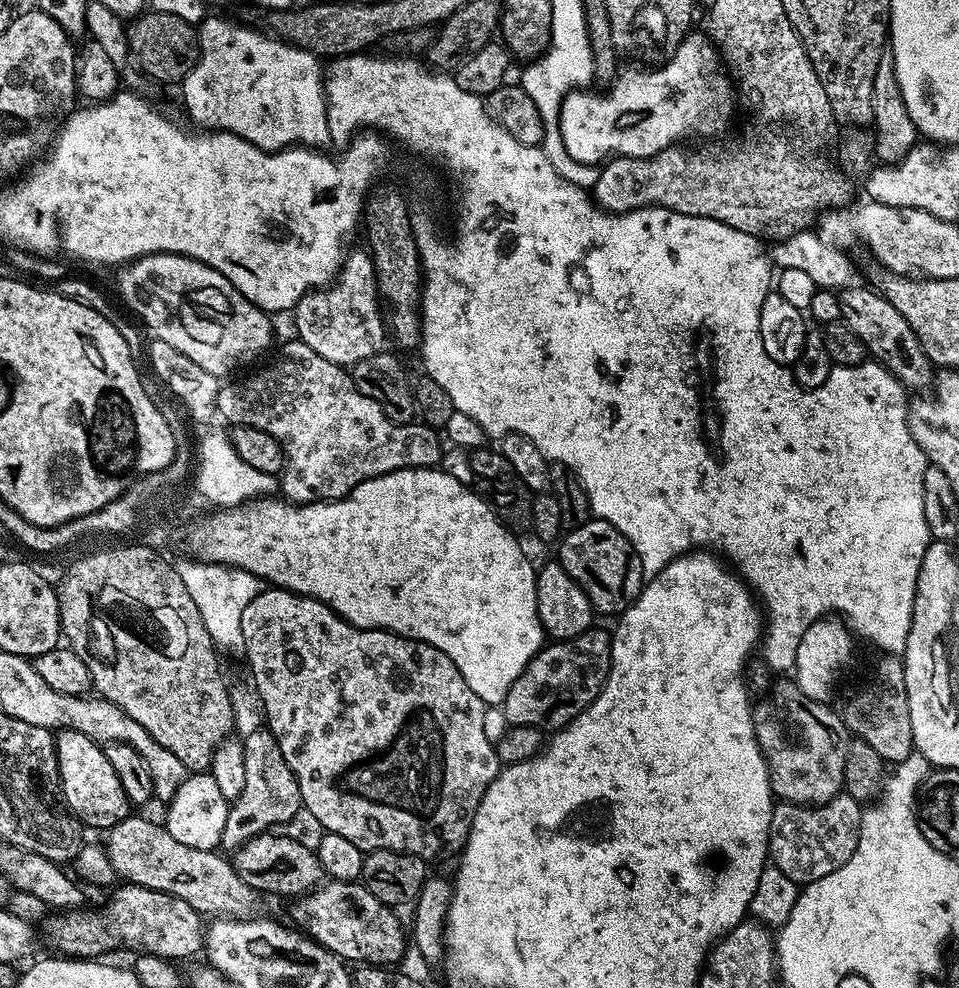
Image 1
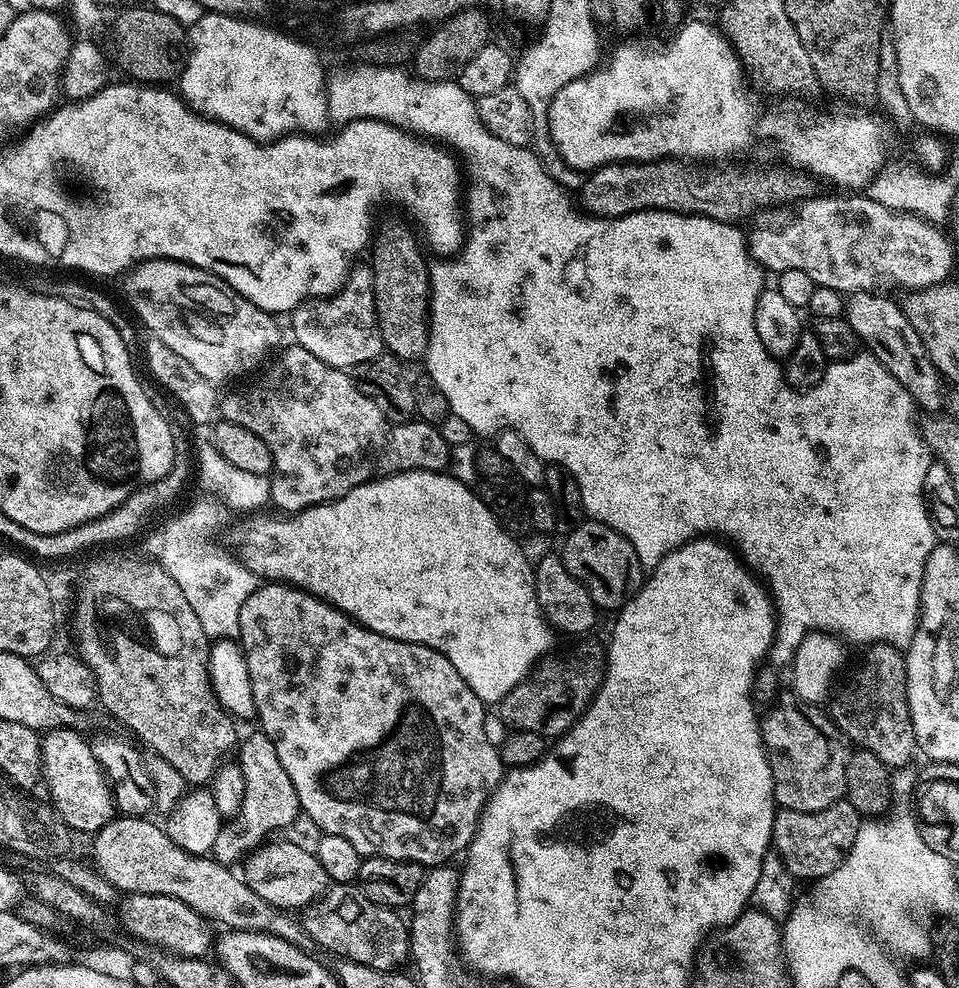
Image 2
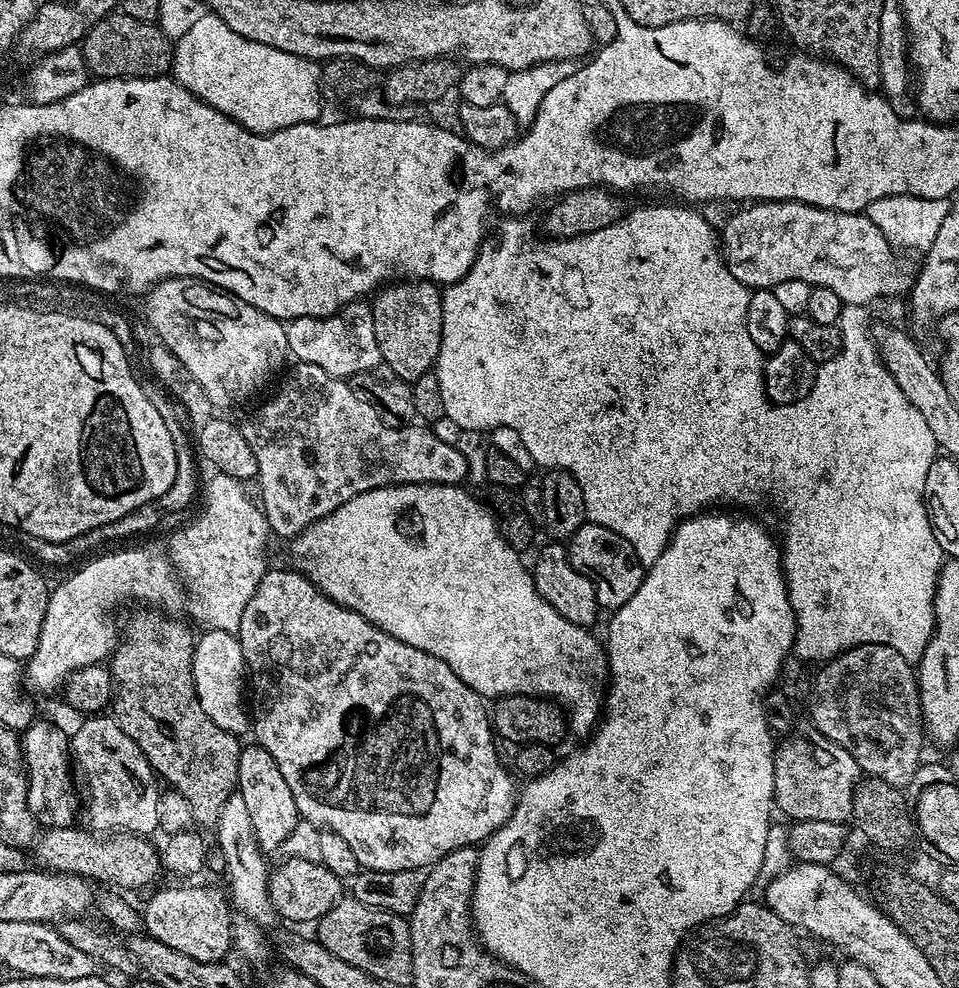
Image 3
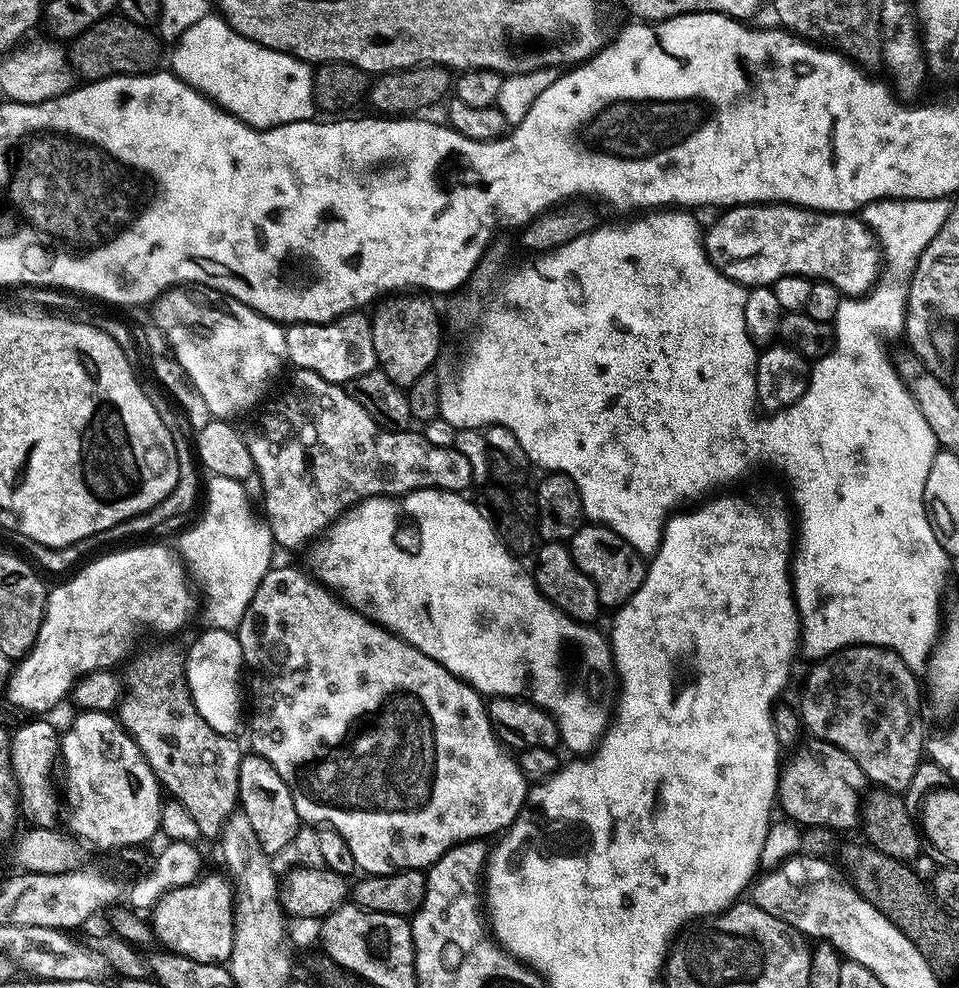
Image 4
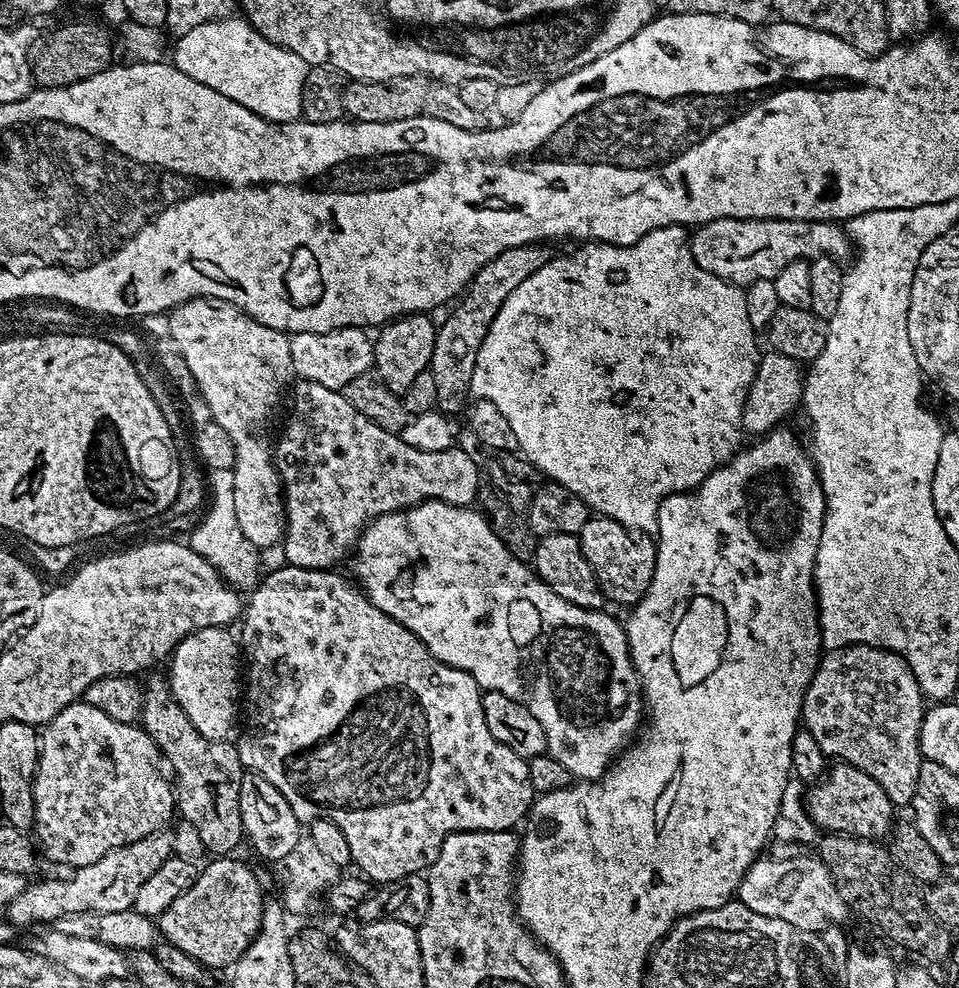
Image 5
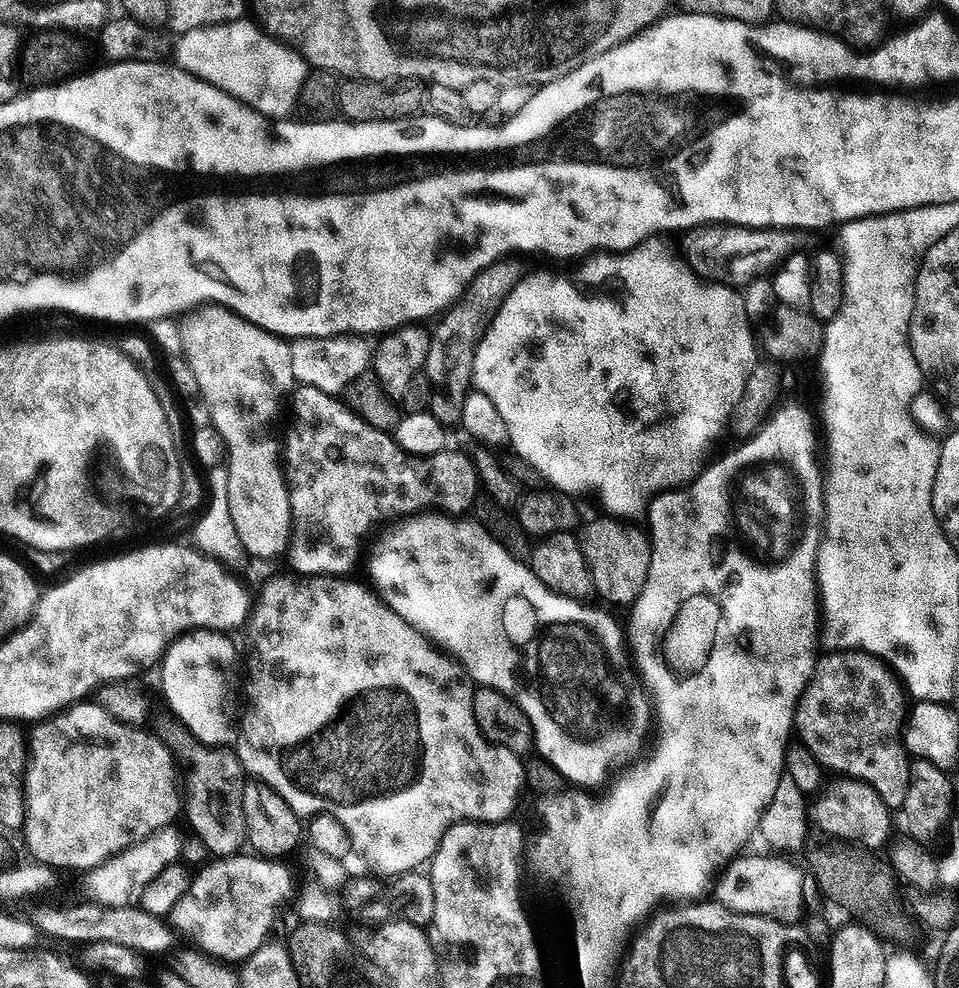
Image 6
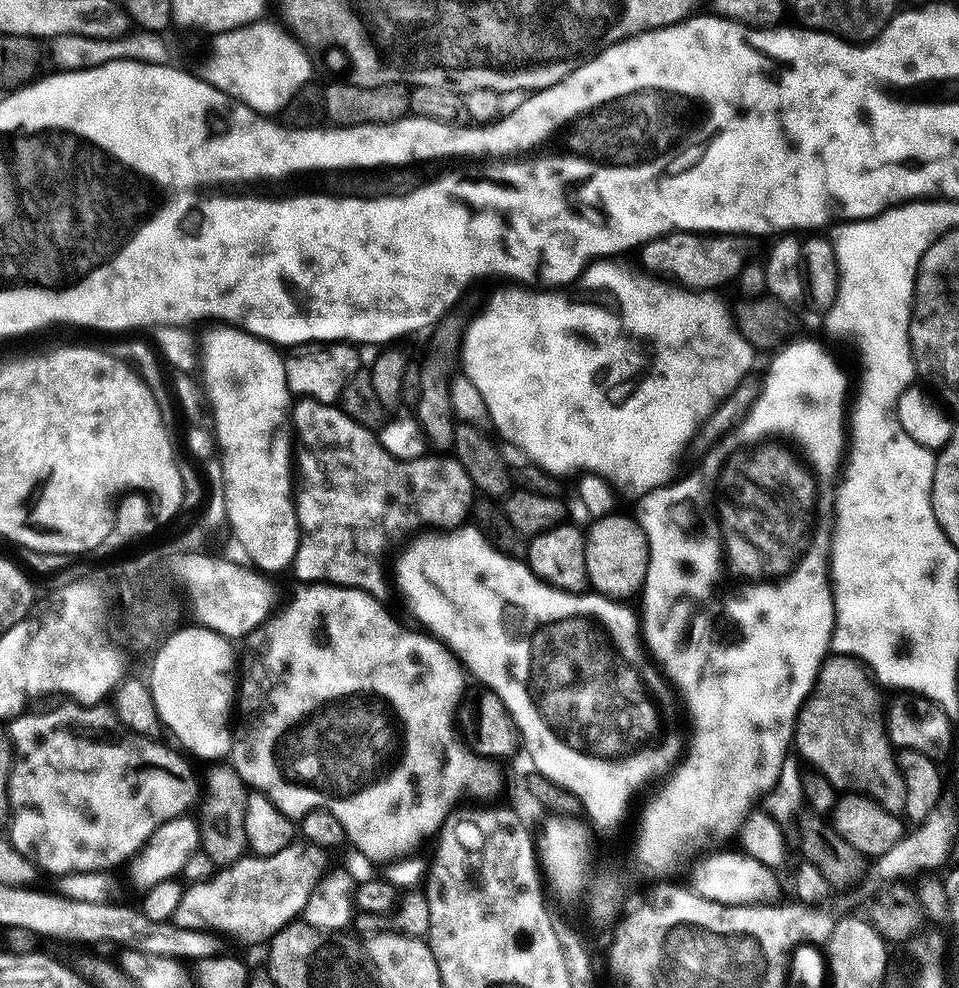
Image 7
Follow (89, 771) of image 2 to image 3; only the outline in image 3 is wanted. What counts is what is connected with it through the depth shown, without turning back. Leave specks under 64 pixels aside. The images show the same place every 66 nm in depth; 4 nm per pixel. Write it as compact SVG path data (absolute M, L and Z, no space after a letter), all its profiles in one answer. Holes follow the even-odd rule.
M41 719L36 720L30 725L30 727L27 730L23 731L23 734L21 737L21 753L24 757L25 769L27 770L27 772L29 774L29 785L35 790L35 793L37 790L37 792L40 794L40 800L51 820L49 823L53 827L56 827L56 828L66 828L68 826L73 825L77 821L77 820L75 820L75 818L76 818L77 812L80 812L80 806L79 806L79 810L78 810L78 802L76 800L76 794L74 792L74 784L72 782L72 772L70 770L70 766L72 768L72 760L70 757L70 738L69 738L69 735L67 734L67 732L65 734L65 732L60 727L56 726L52 722L48 722L46 720L41 721Z

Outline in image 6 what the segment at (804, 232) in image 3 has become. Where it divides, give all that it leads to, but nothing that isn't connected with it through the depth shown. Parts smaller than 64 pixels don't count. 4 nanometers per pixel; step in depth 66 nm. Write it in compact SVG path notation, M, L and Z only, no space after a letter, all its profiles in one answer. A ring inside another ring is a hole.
M705 224L685 231L683 236L685 256L683 259L690 265L692 271L703 279L713 282L727 281L732 286L743 286L761 274L771 273L773 269L783 264L793 250L801 247L800 240L796 237L799 235L791 228L747 228L741 224Z

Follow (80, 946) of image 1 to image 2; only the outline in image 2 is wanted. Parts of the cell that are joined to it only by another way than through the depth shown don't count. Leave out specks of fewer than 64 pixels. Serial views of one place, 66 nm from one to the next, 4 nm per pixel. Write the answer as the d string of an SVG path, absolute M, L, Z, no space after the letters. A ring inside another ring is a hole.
M158 894L129 895L123 901L123 906L122 924L131 935L140 937L147 943L156 944L168 952L175 952L179 956L204 958L213 951L213 925L178 898L159 896Z

